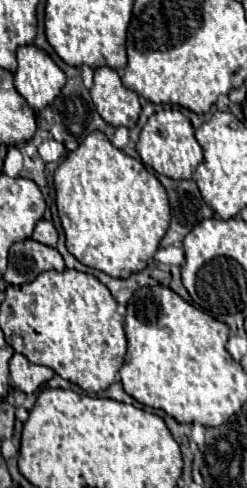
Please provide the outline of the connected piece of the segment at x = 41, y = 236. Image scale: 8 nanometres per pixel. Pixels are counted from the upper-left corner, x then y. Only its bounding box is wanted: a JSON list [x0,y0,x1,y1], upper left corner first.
[31,219,57,247]

